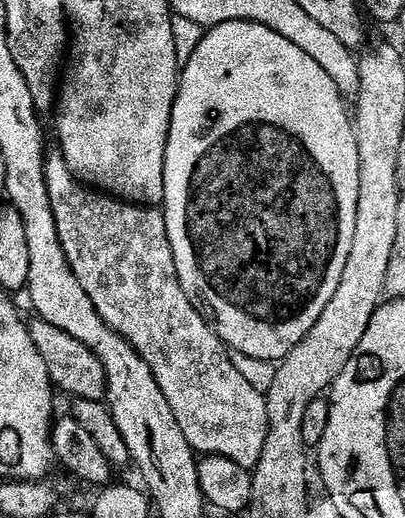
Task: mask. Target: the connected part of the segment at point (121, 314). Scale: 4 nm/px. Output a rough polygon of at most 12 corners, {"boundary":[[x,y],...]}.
{"boundary":[[45,159],[66,259],[199,455],[253,471],[266,394],[178,281],[166,215]]}

